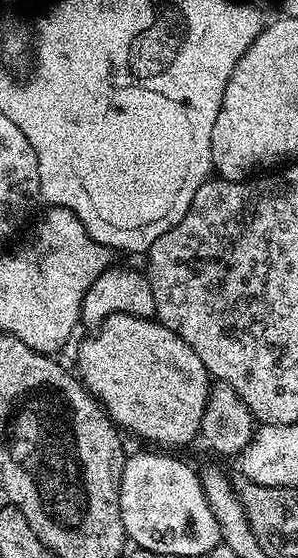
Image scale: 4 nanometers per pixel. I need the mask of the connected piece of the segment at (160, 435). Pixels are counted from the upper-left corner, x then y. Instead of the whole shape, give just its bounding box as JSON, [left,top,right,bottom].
[77,315,209,449]

